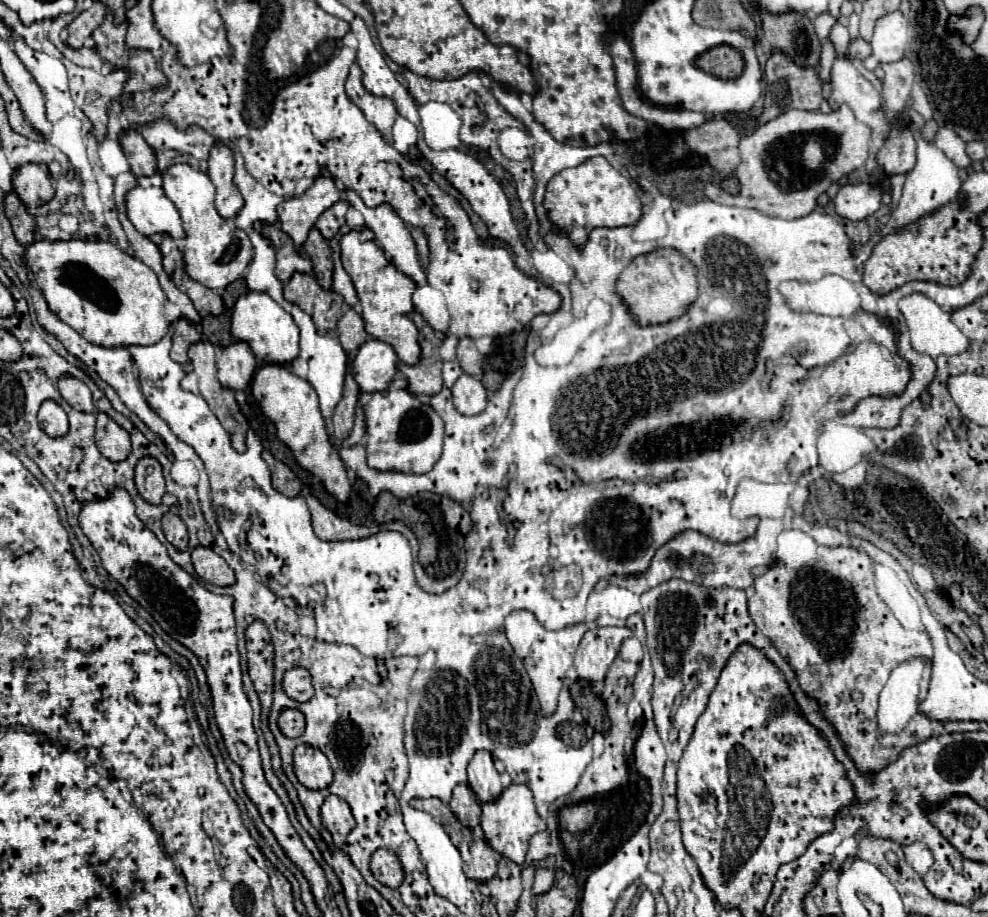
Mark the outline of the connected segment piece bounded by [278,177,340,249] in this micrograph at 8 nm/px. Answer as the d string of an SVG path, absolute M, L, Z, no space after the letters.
M318 177L310 189L304 191L300 197L292 197L278 207L278 219L284 233L292 237L296 243L296 249L302 247L302 243L308 237L308 231L314 227L316 219L332 207L340 199L340 191L334 185L334 179L330 177Z

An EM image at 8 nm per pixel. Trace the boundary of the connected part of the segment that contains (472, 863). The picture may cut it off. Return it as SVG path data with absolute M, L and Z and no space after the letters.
M434 797L413 799L410 805L417 810L429 813L442 824L453 845L460 852L463 859L462 868L468 879L486 883L494 877L496 865L498 865L494 849L484 839L474 837L472 830L459 822L448 805Z

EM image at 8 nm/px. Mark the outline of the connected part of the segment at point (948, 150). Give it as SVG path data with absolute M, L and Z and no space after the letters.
M940 127L936 137L934 137L936 147L940 147L948 159L952 159L956 163L956 167L968 169L972 165L970 157L966 155L966 143L948 127Z

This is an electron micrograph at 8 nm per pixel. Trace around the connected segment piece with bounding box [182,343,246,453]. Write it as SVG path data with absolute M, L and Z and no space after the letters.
M194 343L194 345L190 347L190 351L188 351L188 357L190 357L190 361L192 361L194 371L190 371L190 373L186 375L186 379L182 381L182 387L184 387L184 391L192 391L192 393L204 397L204 401L208 403L208 407L212 409L212 413L218 417L218 421L222 423L222 427L230 433L232 447L234 447L238 453L242 453L242 451L246 449L246 445L244 445L246 425L244 425L244 421L242 421L244 415L242 415L242 411L240 411L240 407L236 405L234 391L222 389L220 381L216 379L216 359L214 359L214 355L216 355L214 345L210 345L210 343Z

